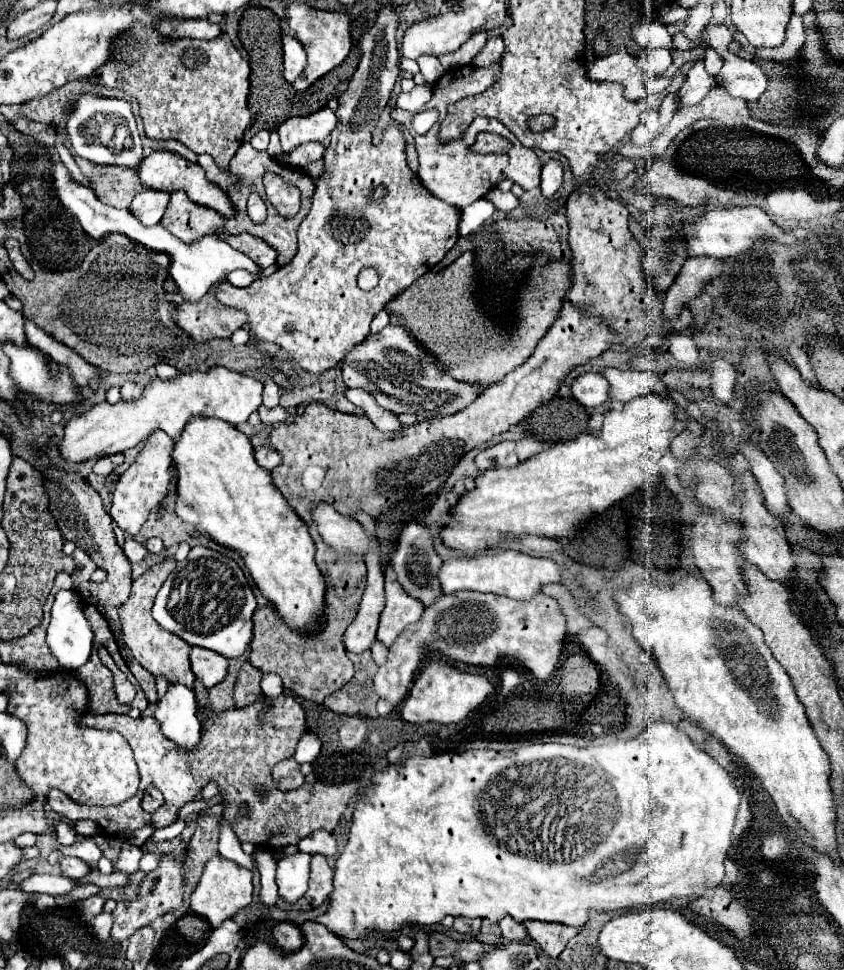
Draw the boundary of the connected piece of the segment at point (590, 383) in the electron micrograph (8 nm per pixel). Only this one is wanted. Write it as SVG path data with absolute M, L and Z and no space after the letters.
M585 372L577 376L571 384L571 394L583 406L591 406L591 408L597 408L603 402L607 402L607 390L609 390L609 384L597 372Z

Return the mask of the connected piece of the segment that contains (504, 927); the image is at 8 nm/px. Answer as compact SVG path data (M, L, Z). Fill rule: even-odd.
M505 916L501 922L499 922L499 928L501 928L501 934L505 940L509 942L517 942L517 940L529 940L529 934L527 930L513 918Z

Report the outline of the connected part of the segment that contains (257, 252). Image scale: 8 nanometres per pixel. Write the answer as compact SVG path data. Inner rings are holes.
M213 234L213 236L229 242L233 248L241 250L243 254L247 254L259 268L267 268L267 266L275 264L277 252L275 252L267 242L263 242L263 240L257 238L257 236L251 236L251 234L239 234L239 236Z

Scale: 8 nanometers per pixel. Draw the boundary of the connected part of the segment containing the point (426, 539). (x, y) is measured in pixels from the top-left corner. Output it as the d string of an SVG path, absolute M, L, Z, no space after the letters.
M407 522L399 534L395 552L391 556L391 564L393 570L397 574L399 584L405 588L407 594L411 594L413 598L419 598L425 606L433 604L435 598L441 596L441 588L439 588L439 580L437 580L437 570L443 564L441 556L435 552L433 546L433 536L431 536L431 528L427 524L421 522Z

